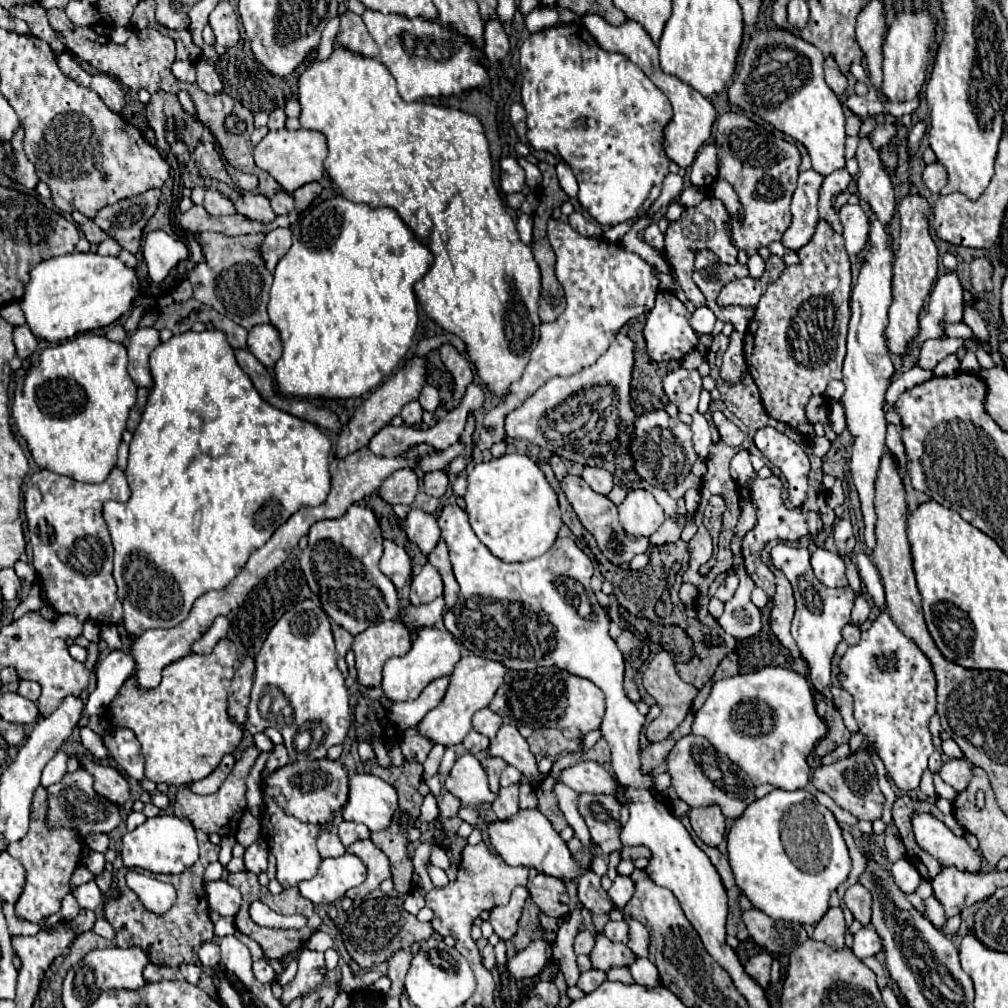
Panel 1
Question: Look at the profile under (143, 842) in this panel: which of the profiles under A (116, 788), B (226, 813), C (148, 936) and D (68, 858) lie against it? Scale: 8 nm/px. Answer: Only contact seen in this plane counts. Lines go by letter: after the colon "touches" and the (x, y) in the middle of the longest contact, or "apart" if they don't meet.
A: apart
B: touches (189, 820)
C: touches (198, 854)
D: apart

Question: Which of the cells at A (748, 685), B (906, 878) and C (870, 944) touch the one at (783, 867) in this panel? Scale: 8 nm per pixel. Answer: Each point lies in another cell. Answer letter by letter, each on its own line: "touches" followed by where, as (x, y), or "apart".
A: touches (789, 790)
B: apart
C: apart

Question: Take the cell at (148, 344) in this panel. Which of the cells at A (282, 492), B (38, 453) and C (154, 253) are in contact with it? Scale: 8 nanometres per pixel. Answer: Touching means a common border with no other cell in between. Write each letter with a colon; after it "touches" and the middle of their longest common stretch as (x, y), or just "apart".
A: touches (150, 367)
B: touches (127, 369)
C: apart

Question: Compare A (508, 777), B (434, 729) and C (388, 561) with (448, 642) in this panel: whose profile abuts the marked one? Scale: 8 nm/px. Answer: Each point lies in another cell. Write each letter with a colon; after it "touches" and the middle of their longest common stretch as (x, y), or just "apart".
A: apart
B: touches (455, 666)
C: apart

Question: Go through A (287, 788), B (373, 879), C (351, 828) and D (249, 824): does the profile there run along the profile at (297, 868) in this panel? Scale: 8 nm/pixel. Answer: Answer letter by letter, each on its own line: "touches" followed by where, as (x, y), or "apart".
A: touches (290, 815)
B: apart
C: apart
D: touches (260, 826)

